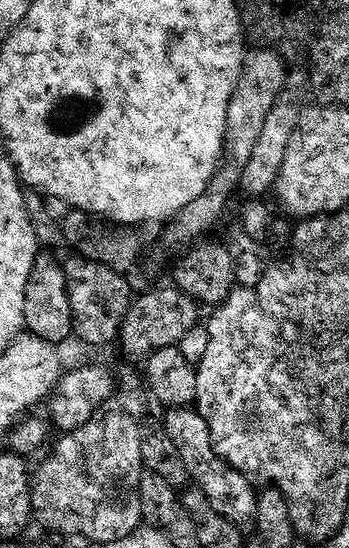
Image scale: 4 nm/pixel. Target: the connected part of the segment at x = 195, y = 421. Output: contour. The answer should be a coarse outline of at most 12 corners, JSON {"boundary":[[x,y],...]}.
{"boundary":[[194,408],[165,411],[164,431],[212,508],[242,510],[238,471]]}

